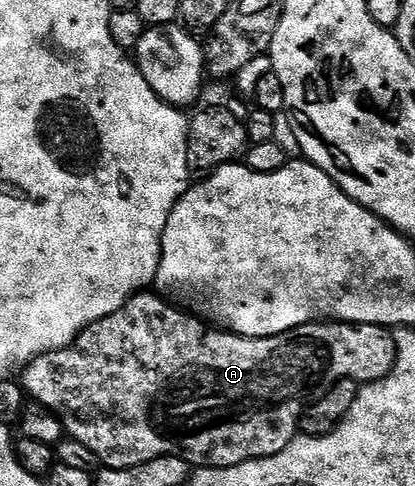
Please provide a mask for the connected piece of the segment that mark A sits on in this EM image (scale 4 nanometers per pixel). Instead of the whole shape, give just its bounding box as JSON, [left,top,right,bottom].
[20,290,398,469]

